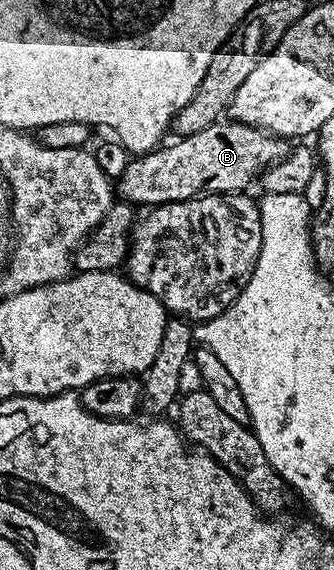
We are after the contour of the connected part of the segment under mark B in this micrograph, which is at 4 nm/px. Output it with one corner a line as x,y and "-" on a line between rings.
231,120
215,122
202,132
194,132
194,136
177,137
175,141
173,146
161,144
156,149
129,161
126,172
122,172
118,180
118,194
123,201
132,203
136,208
151,208
198,198
201,194
238,194
247,191
247,186
251,182
255,183
267,166
278,164
278,160
285,158
290,149
287,138

